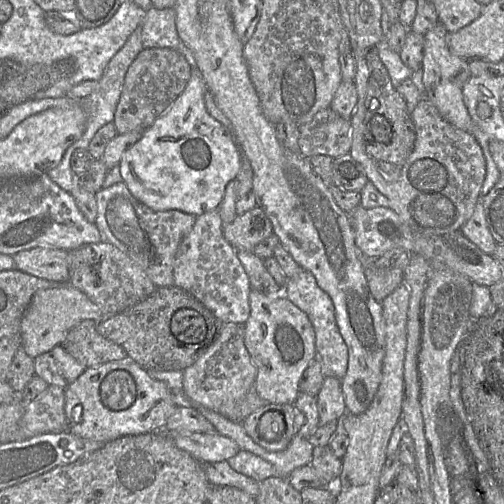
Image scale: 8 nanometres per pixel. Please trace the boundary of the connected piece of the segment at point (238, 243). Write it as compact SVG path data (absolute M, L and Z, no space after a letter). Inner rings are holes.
M260 206L237 215L222 228L225 239L236 249L253 251L262 240L273 234L273 226Z

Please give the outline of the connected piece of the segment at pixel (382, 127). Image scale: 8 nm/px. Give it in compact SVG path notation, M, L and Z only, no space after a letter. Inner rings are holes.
M375 47L368 50L369 69L365 99L364 140L367 154L376 161L403 165L414 149L416 133L405 99L393 86L389 72Z

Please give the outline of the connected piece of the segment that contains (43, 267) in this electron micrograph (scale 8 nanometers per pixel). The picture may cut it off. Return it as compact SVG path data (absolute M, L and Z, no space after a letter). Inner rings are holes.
M35 247L12 256L16 269L41 279L68 283L68 251L58 248Z

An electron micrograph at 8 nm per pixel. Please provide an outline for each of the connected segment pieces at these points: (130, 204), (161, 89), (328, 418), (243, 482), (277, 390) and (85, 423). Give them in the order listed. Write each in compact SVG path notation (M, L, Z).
M121 181L95 193L95 224L102 240L113 244L140 265L157 288L174 286L175 255L182 239L192 230L196 216L179 211L154 211L138 201Z
M172 48L143 49L129 66L114 114L118 134L144 132L165 114L184 91L191 77L191 65Z
M326 377L322 388L317 395L319 426L337 422L347 414L341 380L335 377Z
M227 461L218 463L203 463L206 477L212 487L234 487L253 498L259 494L259 482L233 470Z
M251 289L244 344L256 367L256 392L267 404L294 404L304 371L316 358L316 341L308 316L285 296L267 296Z
M131 360L111 361L84 372L64 391L67 431L84 439L107 442L121 436L147 432L163 432L168 418L177 407L176 395L162 381L153 379L149 371Z

